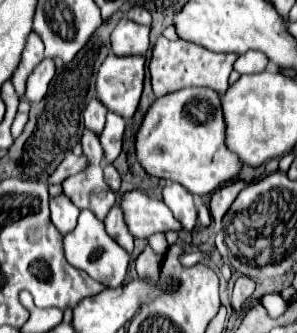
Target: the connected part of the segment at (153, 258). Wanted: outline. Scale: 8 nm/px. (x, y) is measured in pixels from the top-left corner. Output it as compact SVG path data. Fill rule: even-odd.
M145 246L145 250L139 254L139 258L135 260L137 264L137 274L140 278L159 277L160 268L163 262L163 256L159 256L157 252L151 250L151 246Z

